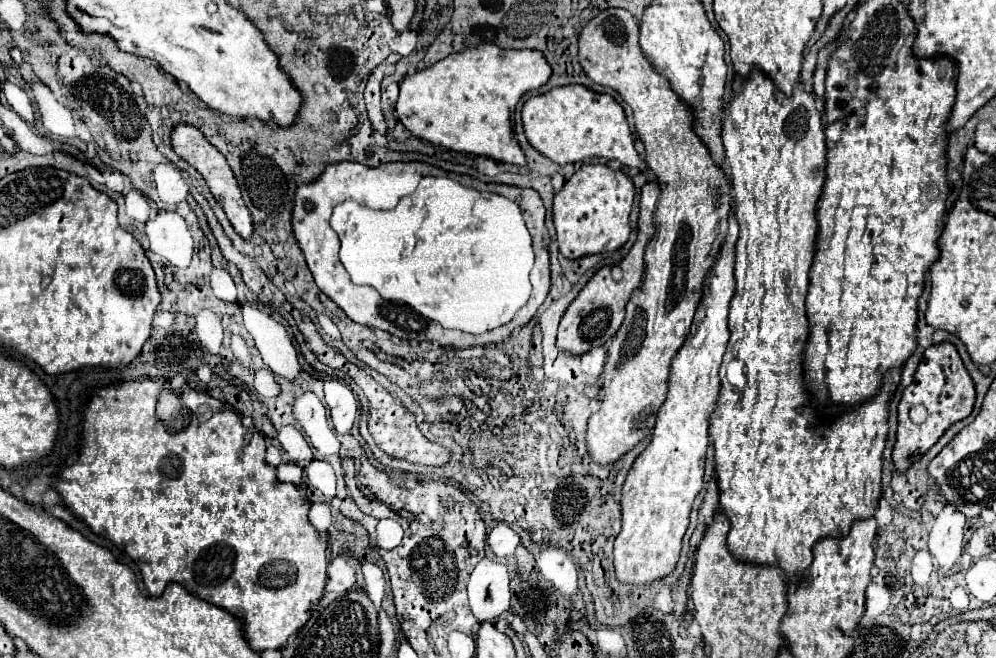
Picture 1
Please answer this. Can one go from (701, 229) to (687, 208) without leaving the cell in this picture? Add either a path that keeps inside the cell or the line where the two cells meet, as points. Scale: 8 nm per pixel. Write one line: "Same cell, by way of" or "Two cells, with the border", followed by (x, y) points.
Same cell, by way of (705, 226), (696, 219)

